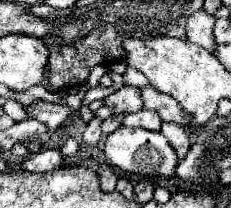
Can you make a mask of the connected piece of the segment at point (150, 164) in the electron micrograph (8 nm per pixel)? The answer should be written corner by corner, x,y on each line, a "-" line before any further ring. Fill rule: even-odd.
120,127
114,133
110,133
106,137
104,153
106,153
108,161
112,165
120,167
122,171
138,173
138,175
146,175
146,177
170,177
176,173
176,165
178,165
176,153
170,147
170,143
166,141
166,137
162,137
162,133
134,129
134,127

